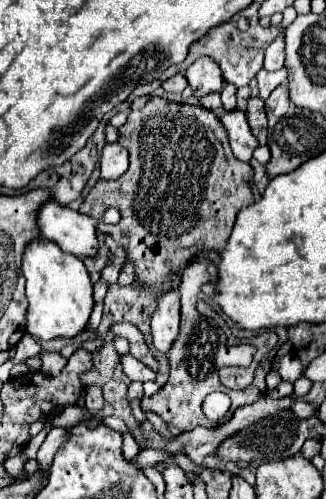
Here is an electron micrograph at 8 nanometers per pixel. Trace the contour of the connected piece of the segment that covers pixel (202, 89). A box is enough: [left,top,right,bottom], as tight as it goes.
[184,58,224,96]

